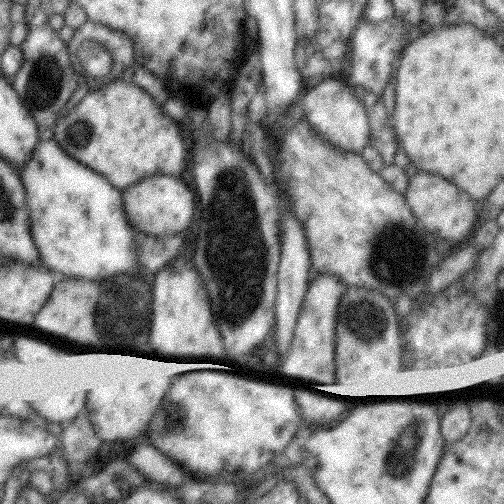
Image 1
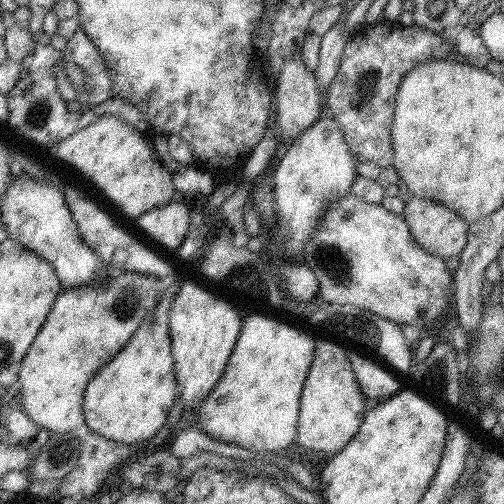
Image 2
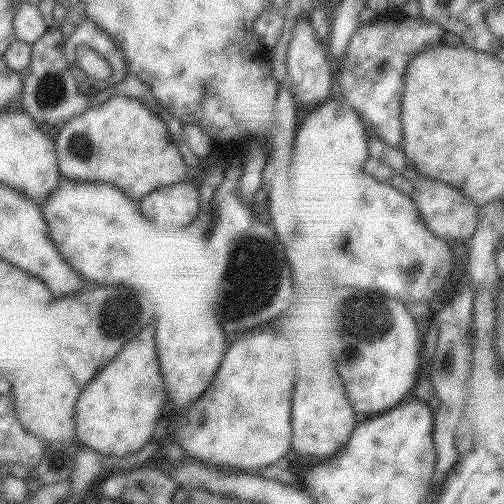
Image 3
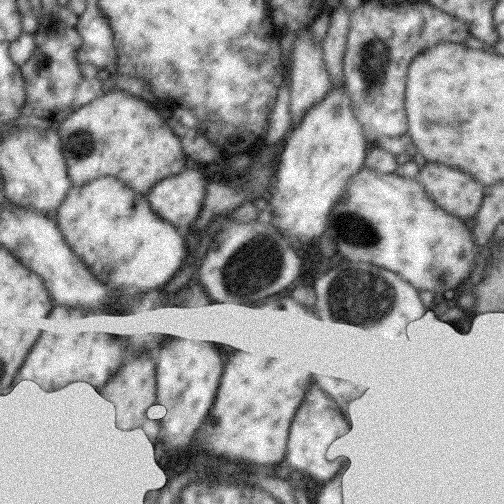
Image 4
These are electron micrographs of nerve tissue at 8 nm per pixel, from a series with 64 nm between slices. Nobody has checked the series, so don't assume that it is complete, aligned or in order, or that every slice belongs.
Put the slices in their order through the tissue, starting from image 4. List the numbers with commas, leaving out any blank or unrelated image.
4, 2, 3, 1

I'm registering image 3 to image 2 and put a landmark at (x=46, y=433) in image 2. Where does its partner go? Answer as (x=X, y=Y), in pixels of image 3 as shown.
(x=38, y=445)

